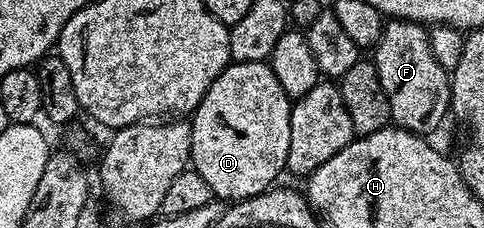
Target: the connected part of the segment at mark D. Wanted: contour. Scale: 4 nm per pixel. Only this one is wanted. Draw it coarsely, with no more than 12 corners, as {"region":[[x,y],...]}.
{"region":[[235,63],[189,120],[211,196],[286,171],[292,100],[270,64]]}

